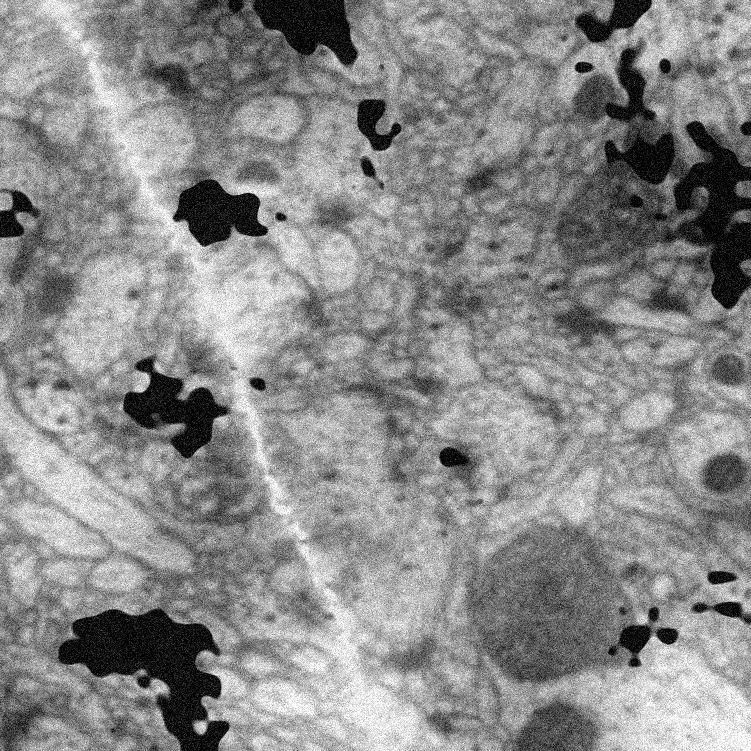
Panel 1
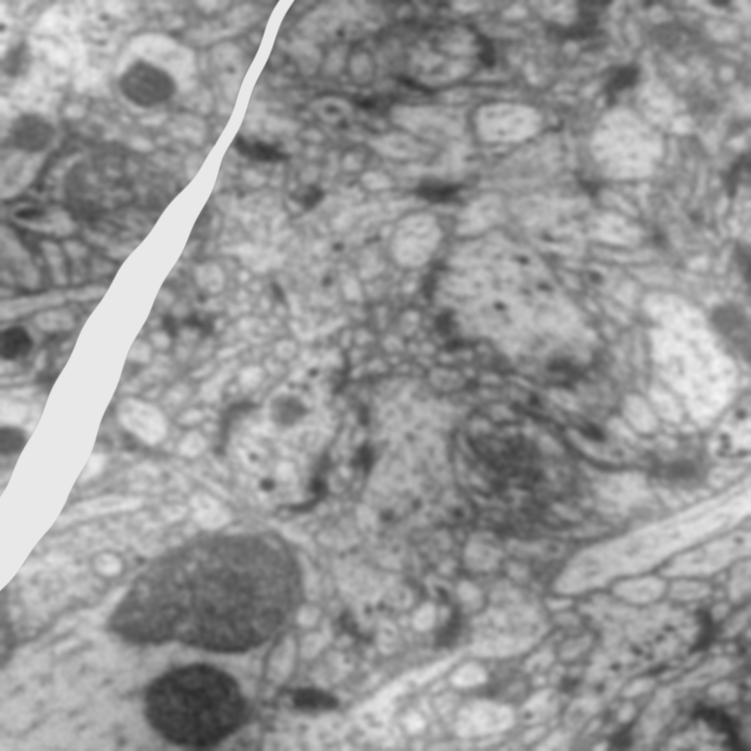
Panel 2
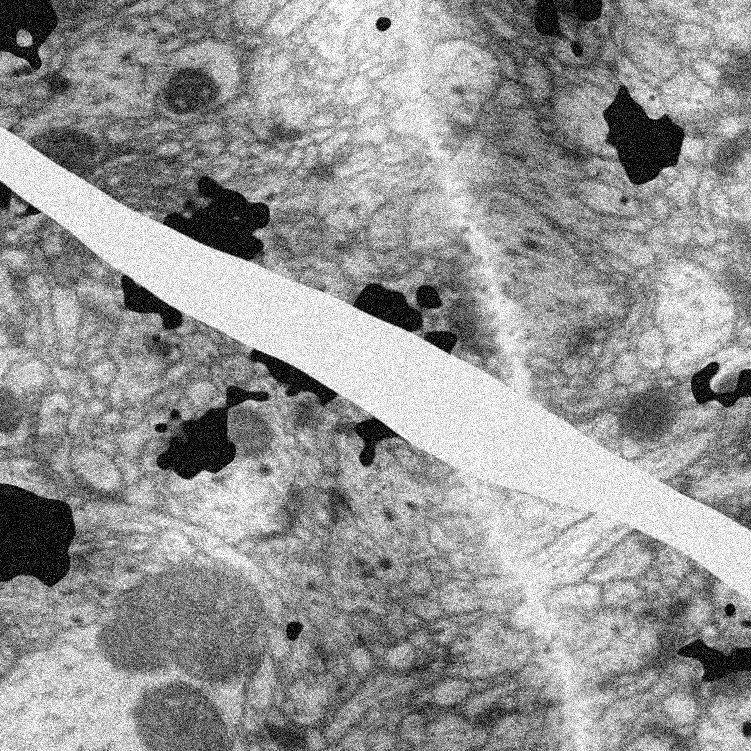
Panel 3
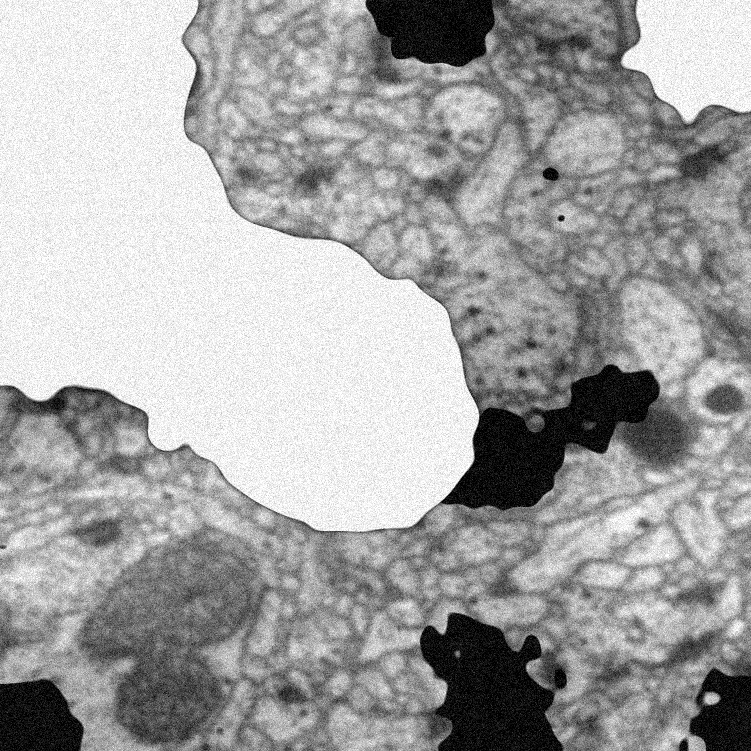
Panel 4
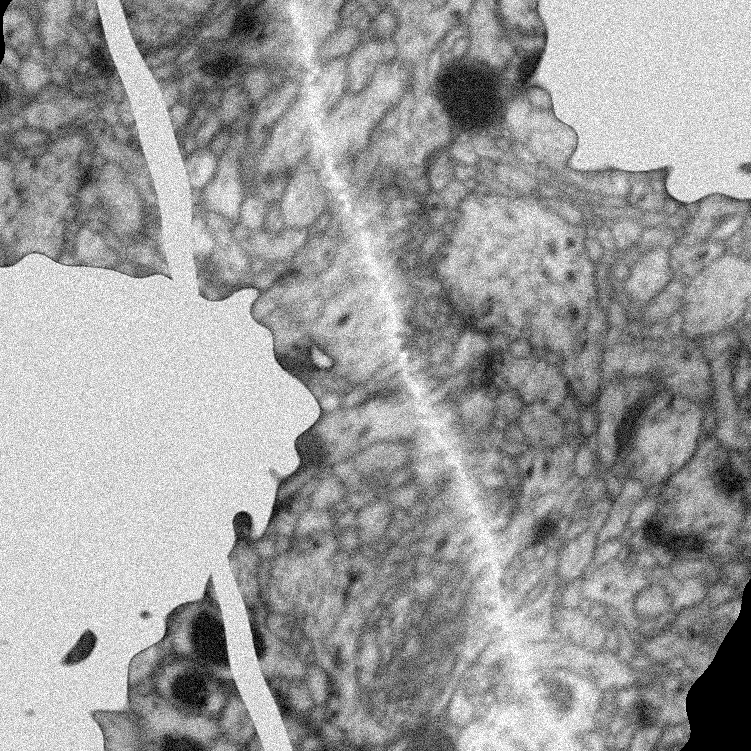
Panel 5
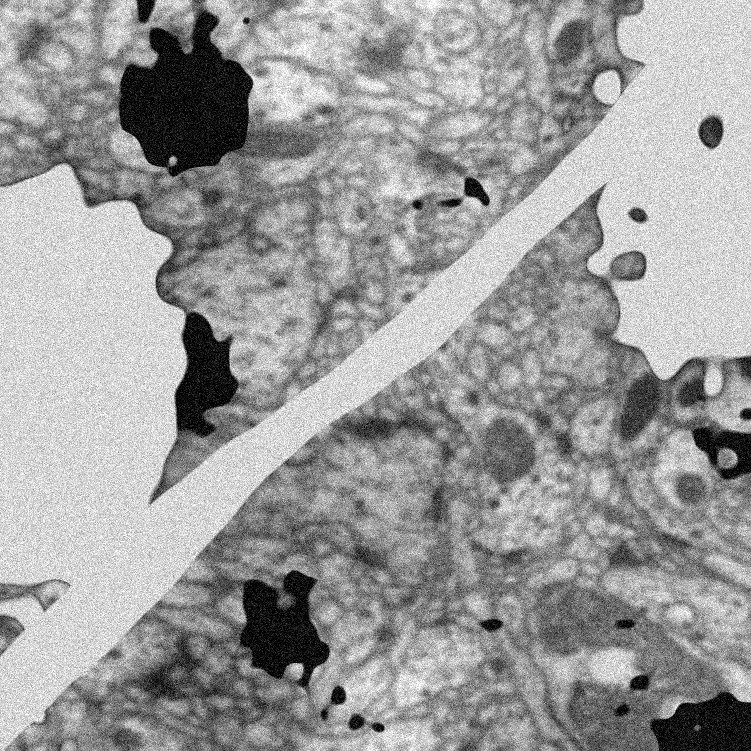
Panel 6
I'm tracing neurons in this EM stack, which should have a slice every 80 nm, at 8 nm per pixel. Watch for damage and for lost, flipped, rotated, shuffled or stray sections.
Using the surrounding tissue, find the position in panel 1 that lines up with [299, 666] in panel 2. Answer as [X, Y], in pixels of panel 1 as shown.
[469, 693]

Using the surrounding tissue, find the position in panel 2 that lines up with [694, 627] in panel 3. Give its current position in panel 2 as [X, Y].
[749, 621]

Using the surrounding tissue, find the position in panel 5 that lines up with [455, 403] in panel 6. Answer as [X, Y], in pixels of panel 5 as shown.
[378, 411]

